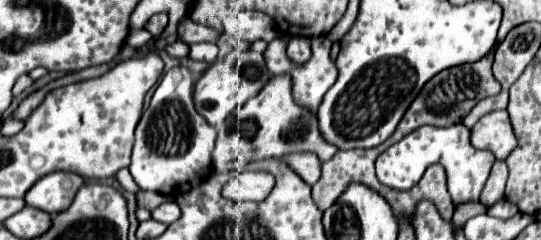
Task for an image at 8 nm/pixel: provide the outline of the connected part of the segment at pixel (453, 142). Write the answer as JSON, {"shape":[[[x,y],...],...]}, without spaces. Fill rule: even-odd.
{"shape":[[[456,123],[452,127],[424,125],[416,131],[412,131],[410,135],[406,135],[402,141],[392,145],[378,157],[376,177],[392,189],[412,189],[412,185],[416,185],[420,181],[420,177],[424,175],[424,169],[434,163],[444,165],[446,175],[448,175],[448,191],[452,195],[452,201],[458,205],[458,203],[468,203],[468,201],[480,199],[480,191],[490,175],[494,155],[488,151],[474,149],[470,145],[470,131],[460,123]]]}

